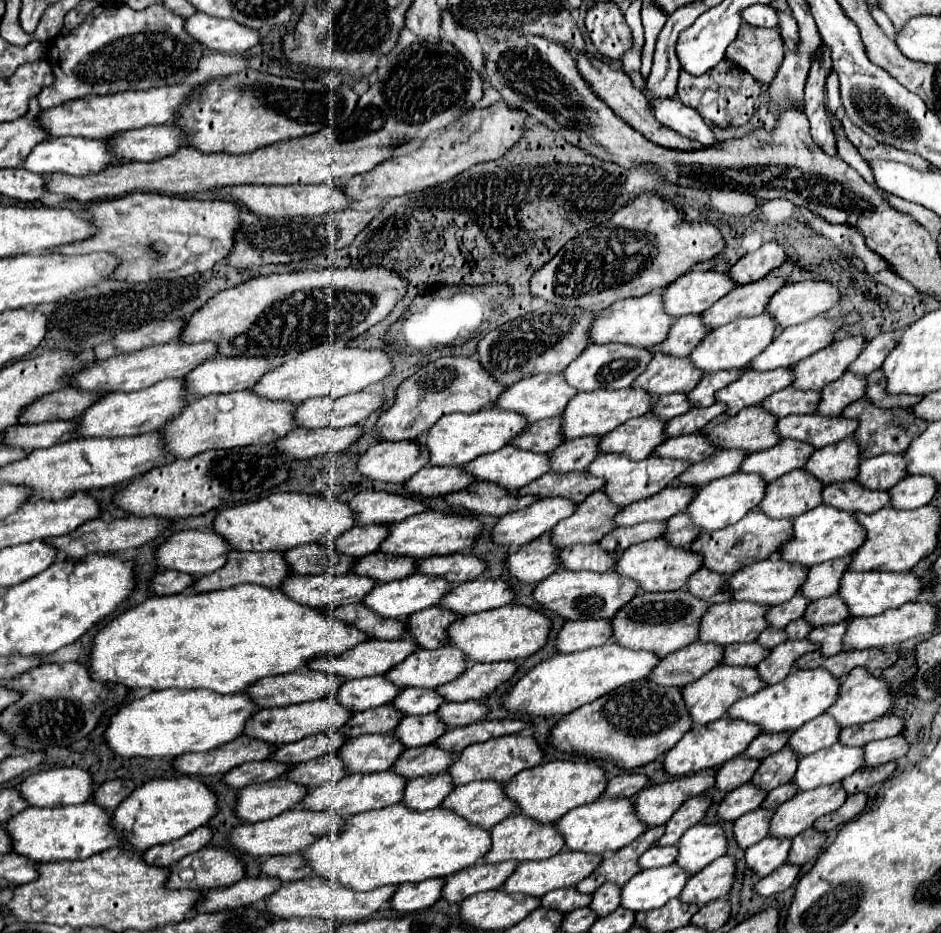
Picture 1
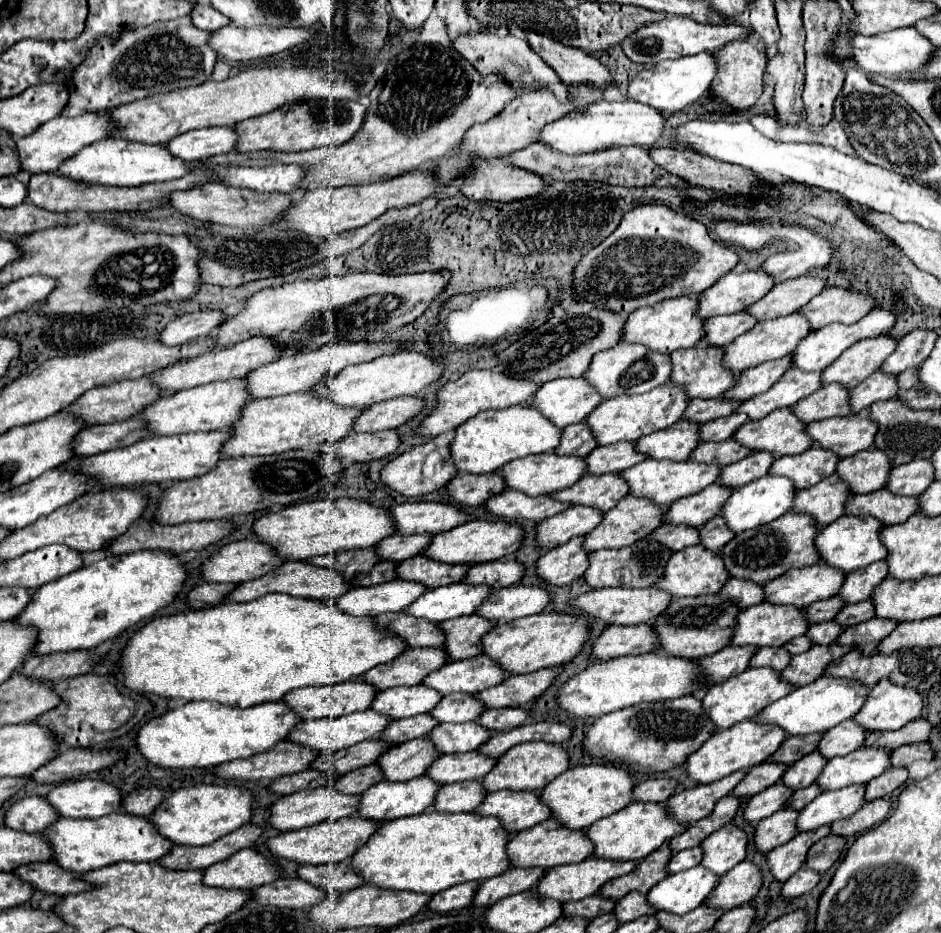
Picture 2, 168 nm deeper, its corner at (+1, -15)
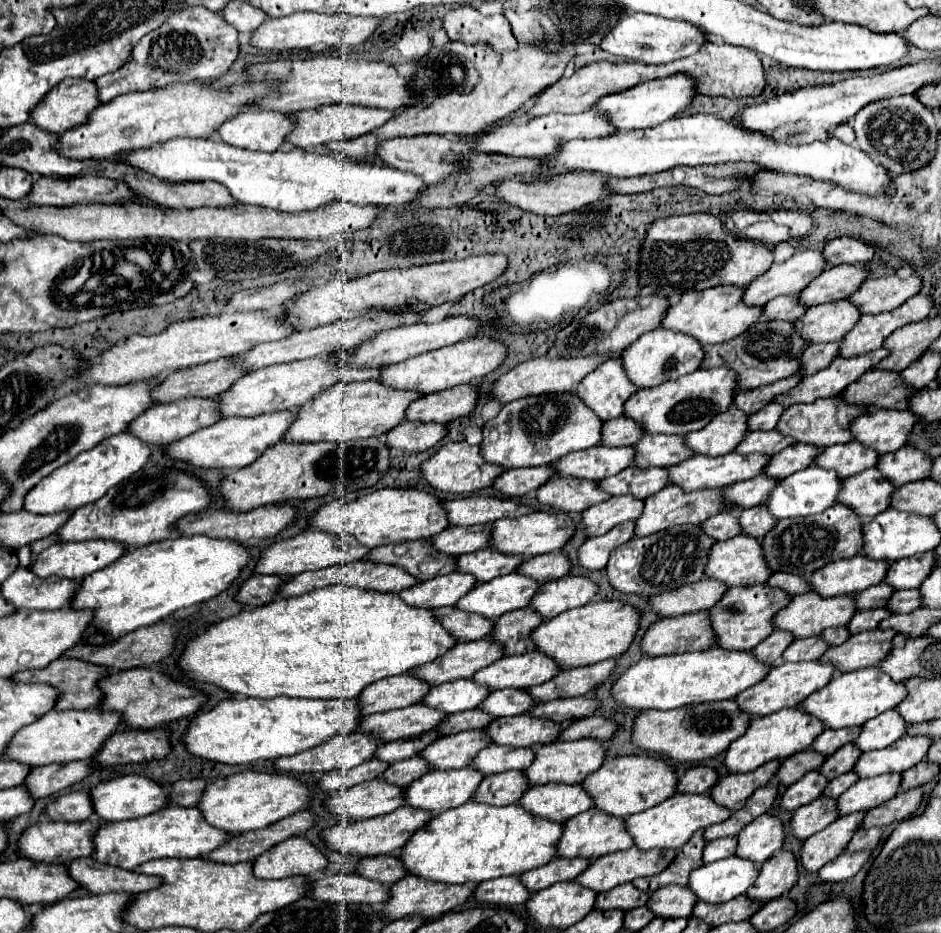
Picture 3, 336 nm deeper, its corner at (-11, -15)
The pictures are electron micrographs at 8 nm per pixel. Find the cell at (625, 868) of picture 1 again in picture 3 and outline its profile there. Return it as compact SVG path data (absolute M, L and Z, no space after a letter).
M696 832L686 844L684 848L678 850L676 858L670 862L670 866L666 870L662 870L660 874L648 876L648 878L636 878L632 880L632 886L652 894L654 890L662 888L662 886L670 886L670 884L678 884L678 886L686 886L688 884L688 874L694 868L700 868L700 852L704 848L704 838L702 832Z

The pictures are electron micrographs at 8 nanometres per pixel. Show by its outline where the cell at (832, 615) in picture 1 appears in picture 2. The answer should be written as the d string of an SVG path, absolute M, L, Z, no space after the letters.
M866 600L866 602L860 602L860 604L848 604L838 616L836 620L844 626L844 628L850 628L850 626L856 626L868 618L874 618L874 612L872 612L872 600Z

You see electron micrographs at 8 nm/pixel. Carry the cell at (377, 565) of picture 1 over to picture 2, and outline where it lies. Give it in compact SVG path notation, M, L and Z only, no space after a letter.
M416 556L416 558L408 558L404 562L398 564L396 572L398 578L402 580L414 580L414 582L422 582L428 588L436 588L436 586L444 586L444 584L452 584L452 582L462 582L468 568L472 564L444 564L444 562L436 562L428 556Z

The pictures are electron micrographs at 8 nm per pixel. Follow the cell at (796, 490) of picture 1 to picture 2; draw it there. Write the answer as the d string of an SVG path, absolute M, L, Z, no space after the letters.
M832 474L816 486L800 490L796 494L794 512L812 514L820 526L828 526L832 520L844 516L844 500L848 500L848 496L852 496L852 492L844 488L844 480L840 482L840 476Z

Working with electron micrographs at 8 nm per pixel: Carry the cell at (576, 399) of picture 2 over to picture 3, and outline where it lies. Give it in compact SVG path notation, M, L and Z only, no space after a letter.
M606 360L572 390L600 420L622 416L622 406L632 392L636 392L636 386L628 380L620 360Z

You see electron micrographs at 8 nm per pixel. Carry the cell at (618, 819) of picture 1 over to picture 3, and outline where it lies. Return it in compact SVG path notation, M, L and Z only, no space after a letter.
M674 794L654 808L628 816L624 820L624 826L626 826L626 832L634 840L634 846L640 850L652 850L652 848L678 850L680 846L684 846L690 840L690 836L696 830L704 830L706 826L720 824L730 814L732 814L730 810L714 804L712 798L706 794Z

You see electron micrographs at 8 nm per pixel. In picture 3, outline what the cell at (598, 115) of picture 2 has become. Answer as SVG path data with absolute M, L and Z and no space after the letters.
M596 108L580 112L580 114L548 114L540 118L532 118L524 124L504 124L490 134L478 138L474 150L476 152L500 152L508 156L524 156L524 158L542 158L542 156L556 156L560 144L568 140L592 140L616 134L616 126L608 120L606 114L600 114Z

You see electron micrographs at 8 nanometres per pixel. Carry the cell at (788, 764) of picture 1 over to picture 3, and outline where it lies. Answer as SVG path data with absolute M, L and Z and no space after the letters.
M844 744L834 754L830 754L828 760L824 760L824 764L820 766L820 774L828 776L828 780L832 780L840 774L846 774L846 772L852 770L852 764L856 762L856 756L860 756L860 750L854 748L852 744Z

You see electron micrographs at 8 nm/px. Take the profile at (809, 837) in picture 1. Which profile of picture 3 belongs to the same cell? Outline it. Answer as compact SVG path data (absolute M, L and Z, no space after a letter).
M858 828L856 834L852 836L852 840L846 846L846 852L860 852L860 850L874 850L878 846L882 838L882 830L880 828Z

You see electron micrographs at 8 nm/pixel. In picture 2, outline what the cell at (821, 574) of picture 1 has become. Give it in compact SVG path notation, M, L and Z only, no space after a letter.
M874 562L866 568L854 570L846 574L846 580L842 584L840 596L848 602L862 602L868 600L872 596L872 588L876 588L876 584L880 584L880 580L884 580L888 576L888 564L882 562Z

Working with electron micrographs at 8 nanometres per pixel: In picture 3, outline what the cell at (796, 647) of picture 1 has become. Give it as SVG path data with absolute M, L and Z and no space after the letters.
M860 632L850 636L840 646L830 646L824 656L818 660L822 664L834 664L838 672L854 672L860 668L876 666L890 650L890 642L894 638L894 632Z

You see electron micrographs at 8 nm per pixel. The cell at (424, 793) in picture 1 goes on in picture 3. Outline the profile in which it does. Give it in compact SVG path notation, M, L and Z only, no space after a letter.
M508 770L500 774L486 776L476 788L472 800L484 802L490 806L508 806L514 804L524 790L528 790L528 782L520 770Z

